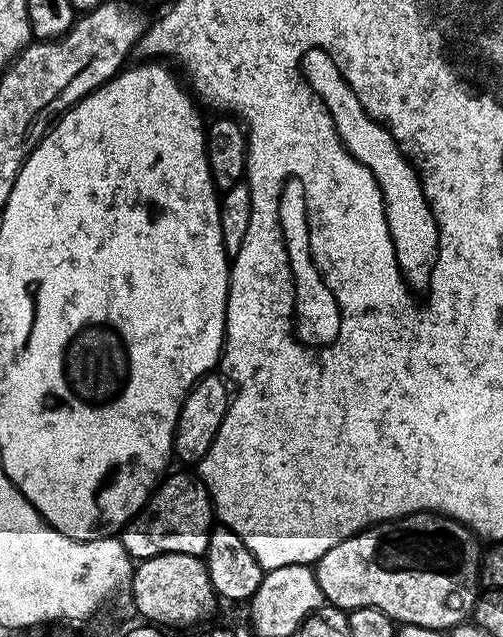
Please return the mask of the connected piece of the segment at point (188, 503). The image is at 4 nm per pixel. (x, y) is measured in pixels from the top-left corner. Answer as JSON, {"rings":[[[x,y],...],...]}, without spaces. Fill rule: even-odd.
{"rings":[[[173,471],[161,479],[160,483],[156,485],[155,492],[149,496],[148,503],[124,525],[119,533],[118,539],[120,539],[122,546],[127,550],[128,555],[132,557],[133,561],[149,560],[158,554],[166,554],[167,552],[203,557],[208,545],[208,536],[214,527],[212,496],[208,493],[208,488],[204,485],[204,481],[200,479],[199,475],[192,473],[191,476],[188,473],[191,471],[180,471],[184,472],[174,473],[175,471]]]}

